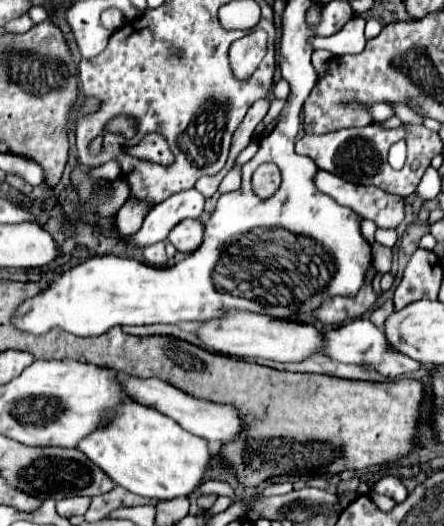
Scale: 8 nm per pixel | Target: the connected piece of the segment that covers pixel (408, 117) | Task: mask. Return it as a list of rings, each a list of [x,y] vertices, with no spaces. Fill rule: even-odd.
[[[391,104],[391,106],[395,108],[397,118],[401,118],[405,124],[423,124],[423,118],[421,118],[421,116],[417,116],[411,108],[401,106],[401,104]]]

